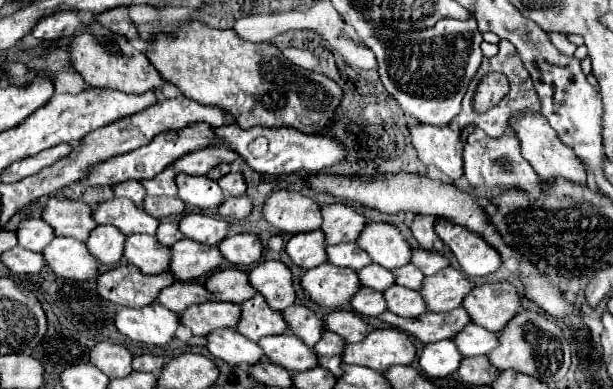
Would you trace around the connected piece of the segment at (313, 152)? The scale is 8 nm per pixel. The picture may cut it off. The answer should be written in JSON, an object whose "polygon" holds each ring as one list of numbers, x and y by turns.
{"polygon":[[236,124,220,126,216,128,216,134,232,148,238,152,254,170,264,172,264,174,292,174,300,170,312,170,312,172,322,172,334,164,340,164,346,156,348,150,344,142,340,142,334,136,308,136,300,134,298,130,292,128,280,128,280,130,264,130,260,126,242,130]]}

